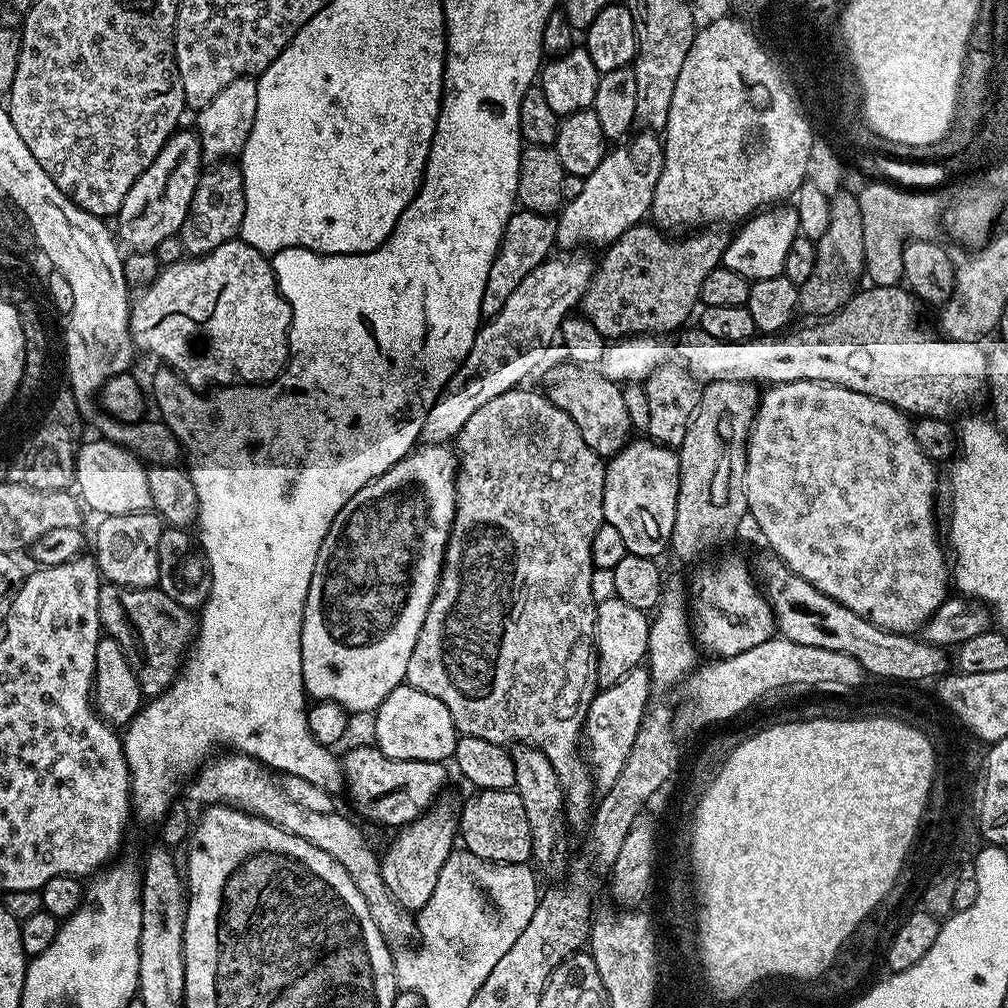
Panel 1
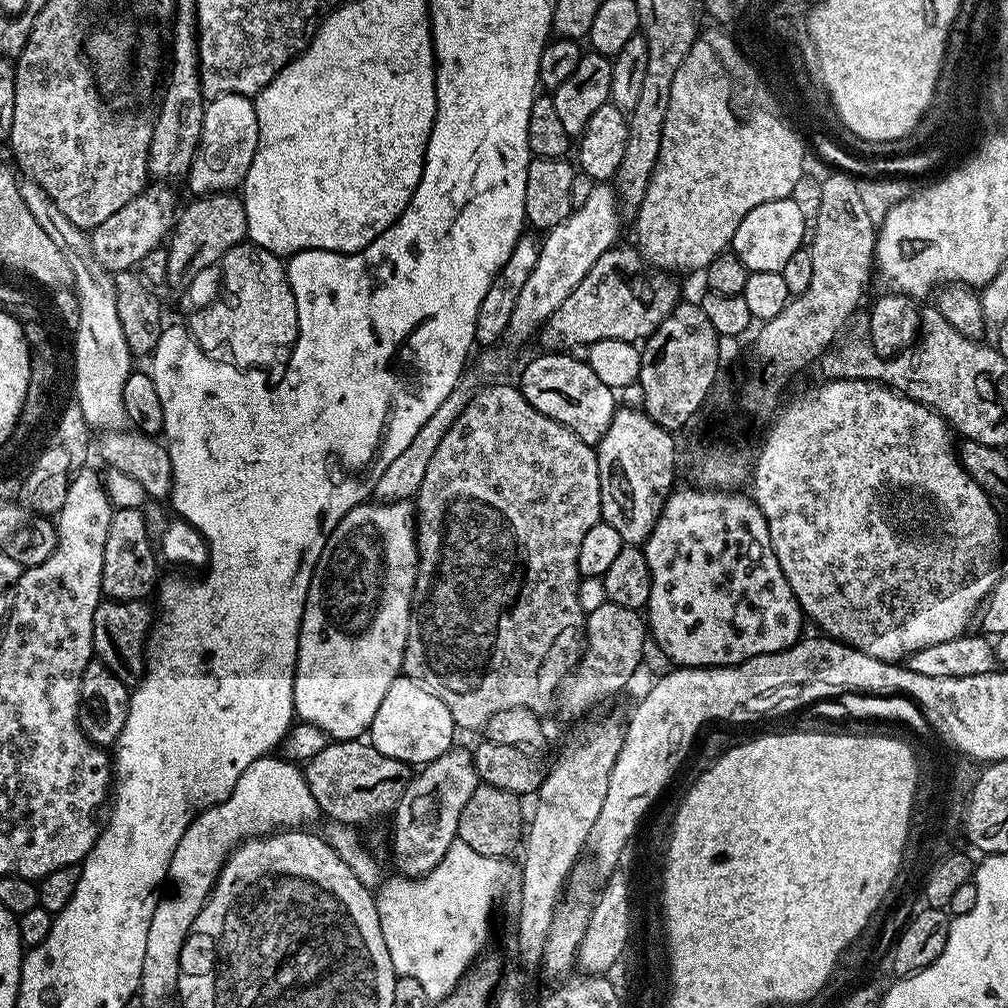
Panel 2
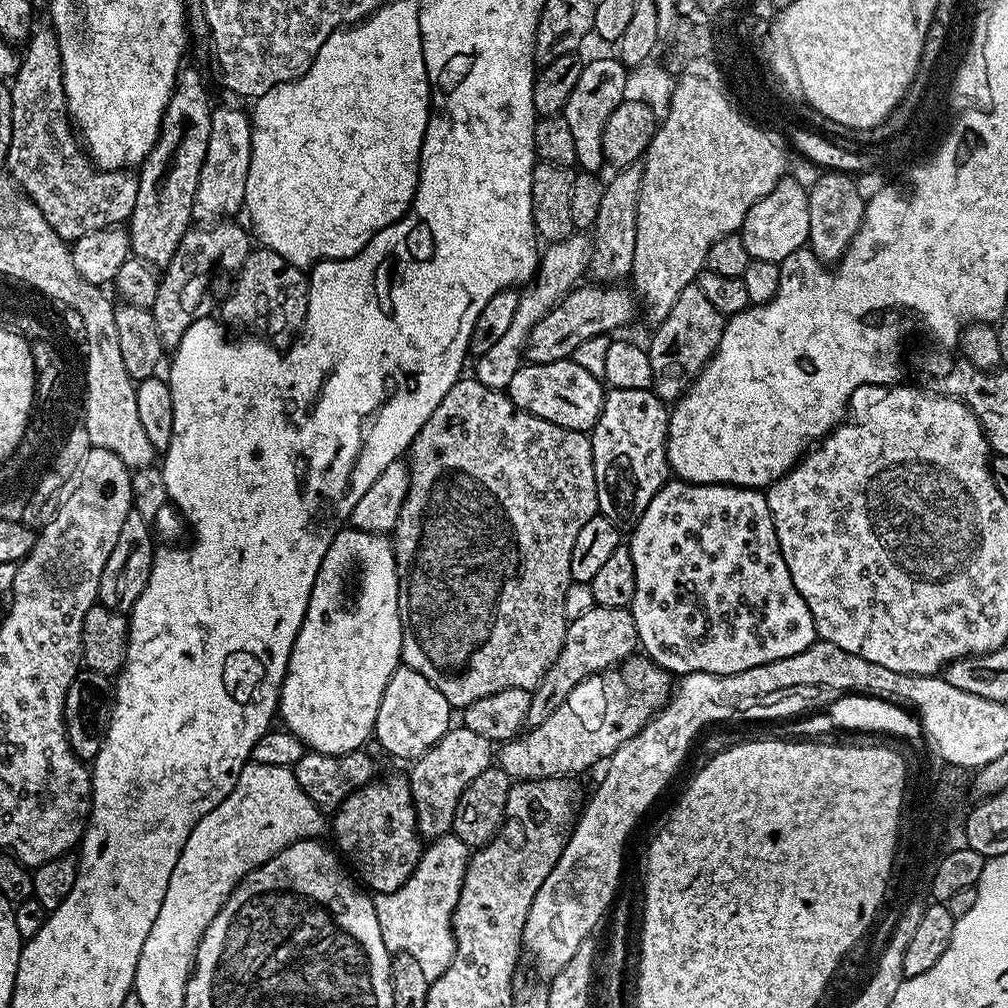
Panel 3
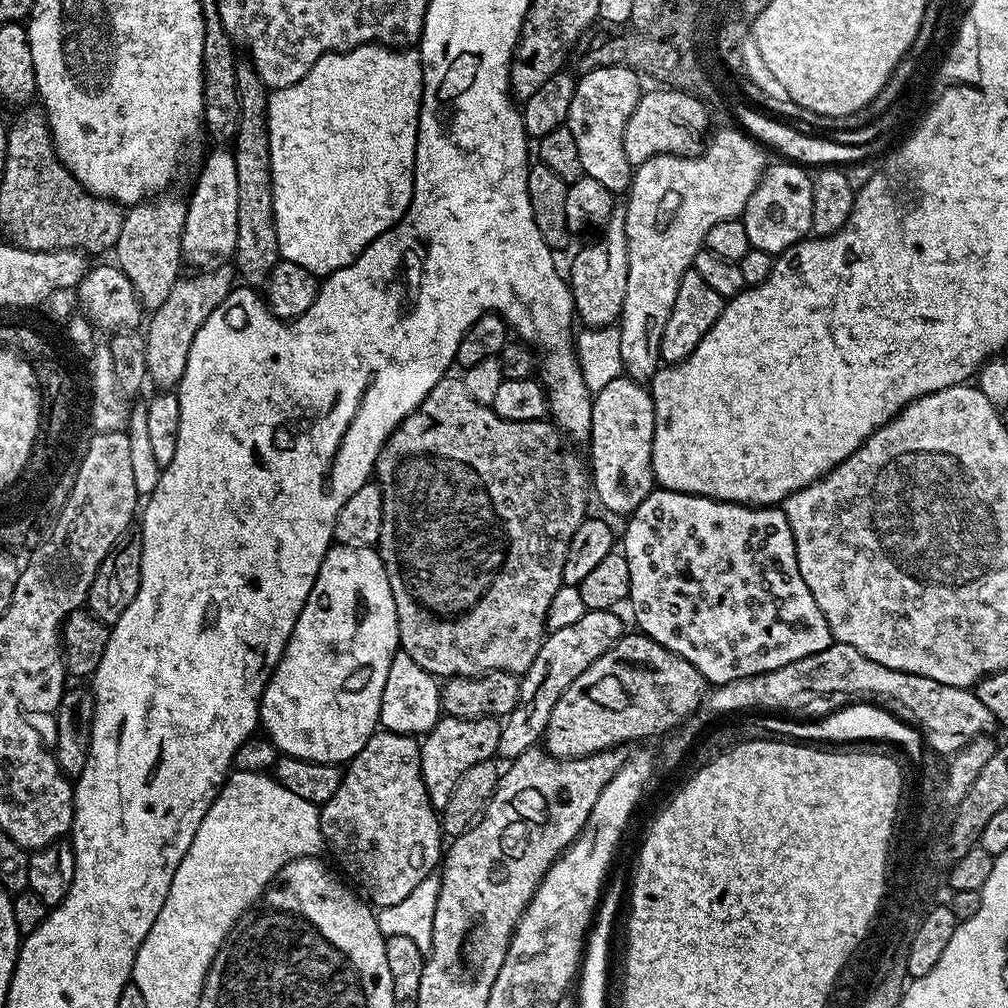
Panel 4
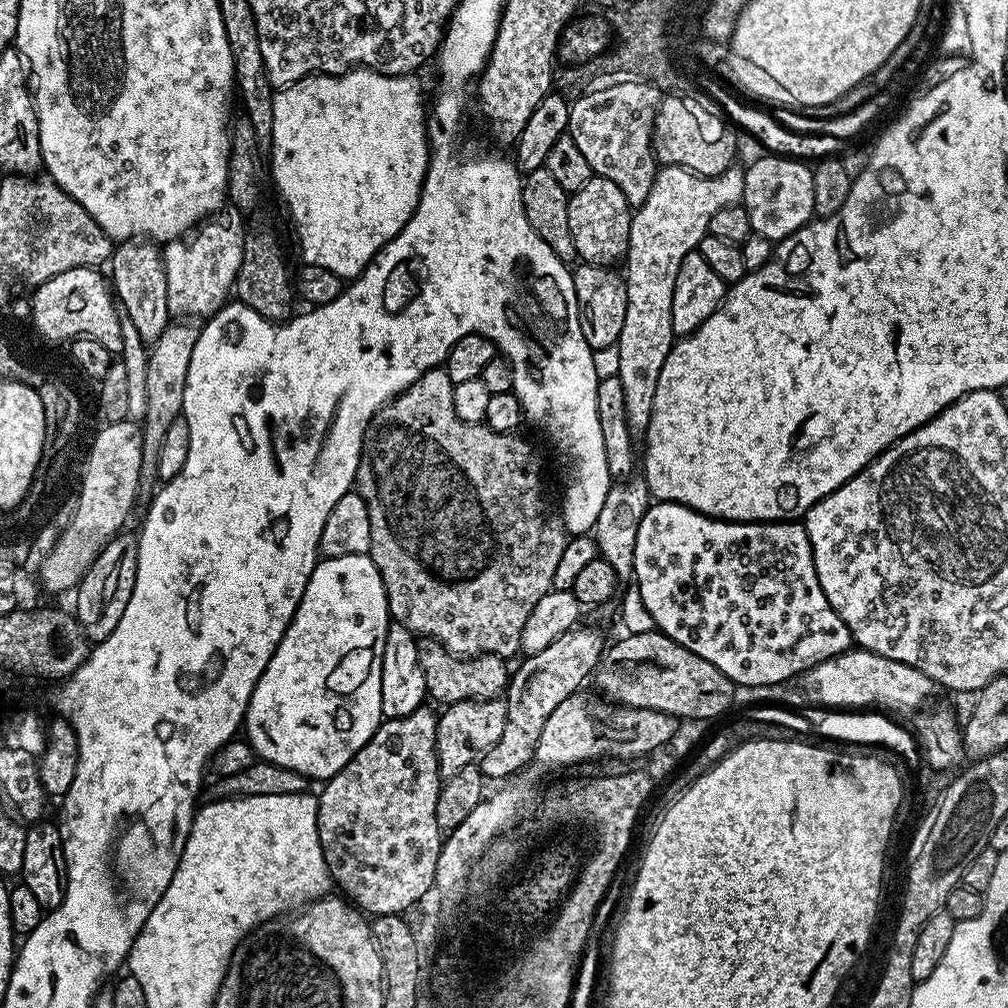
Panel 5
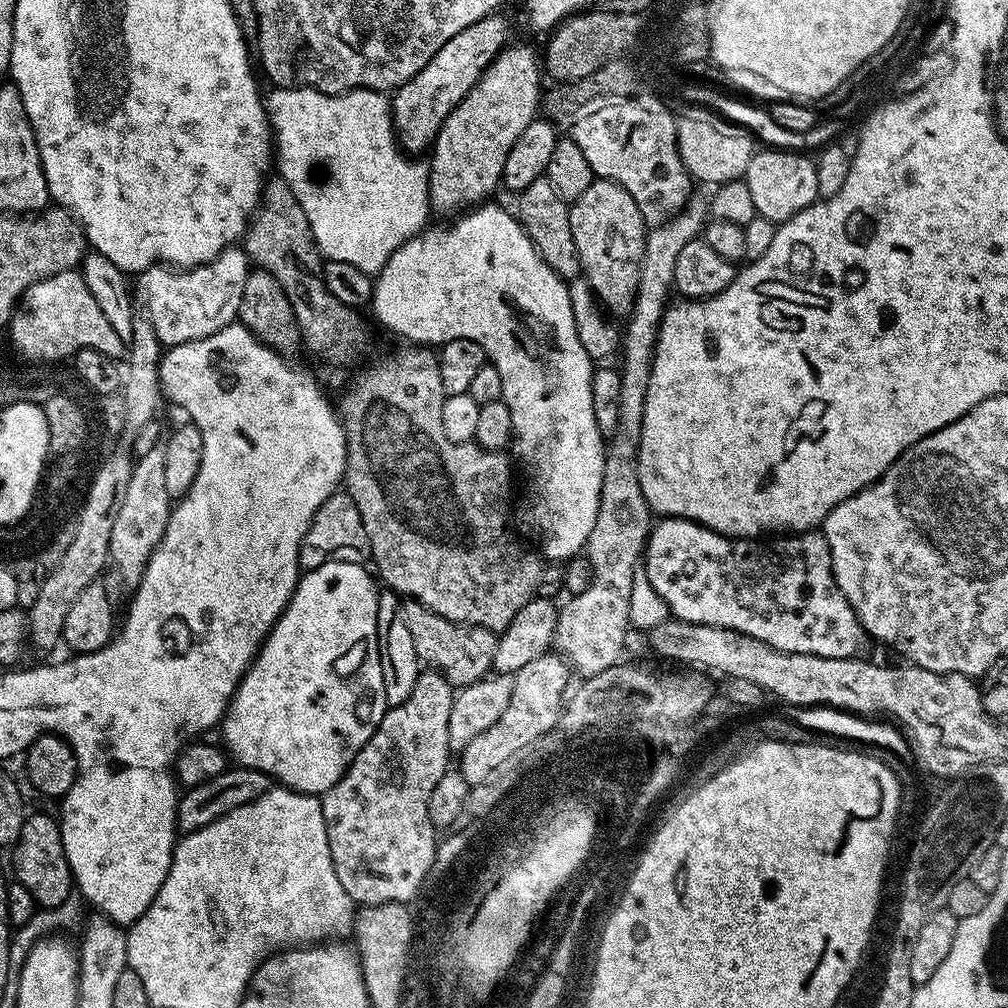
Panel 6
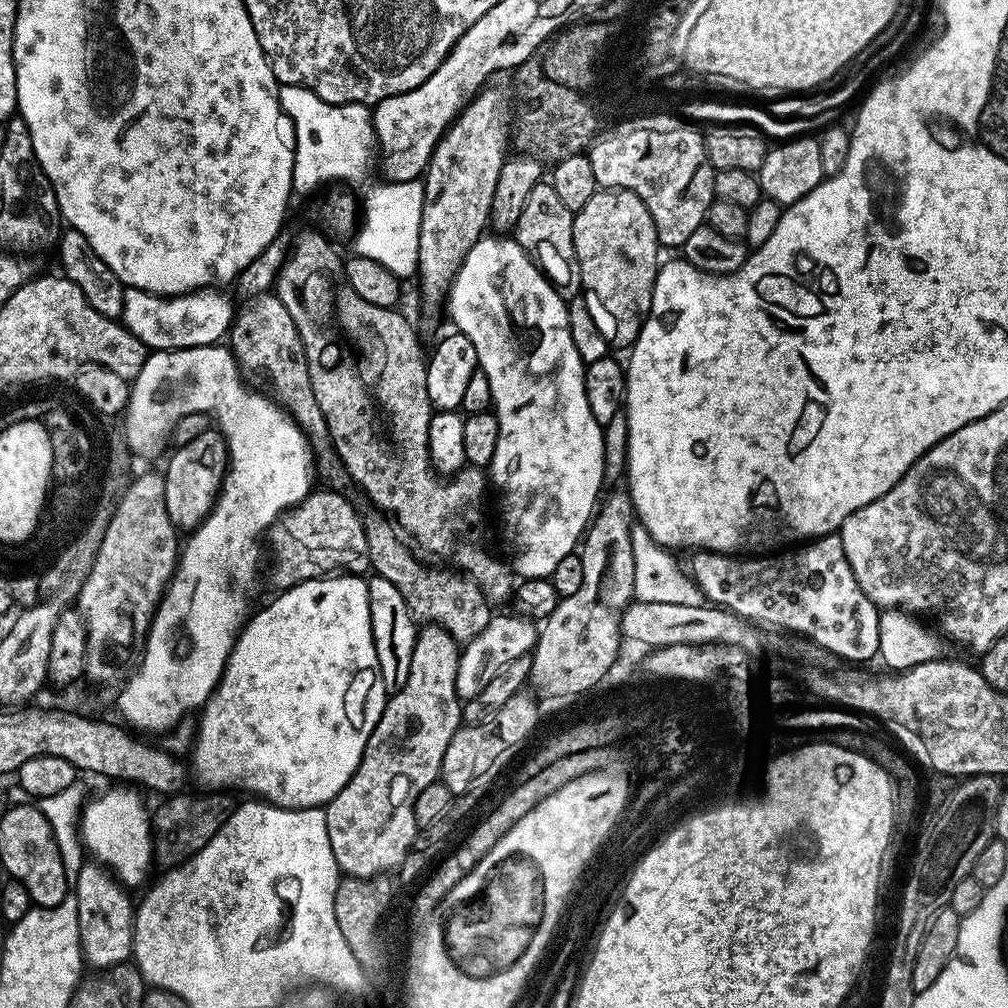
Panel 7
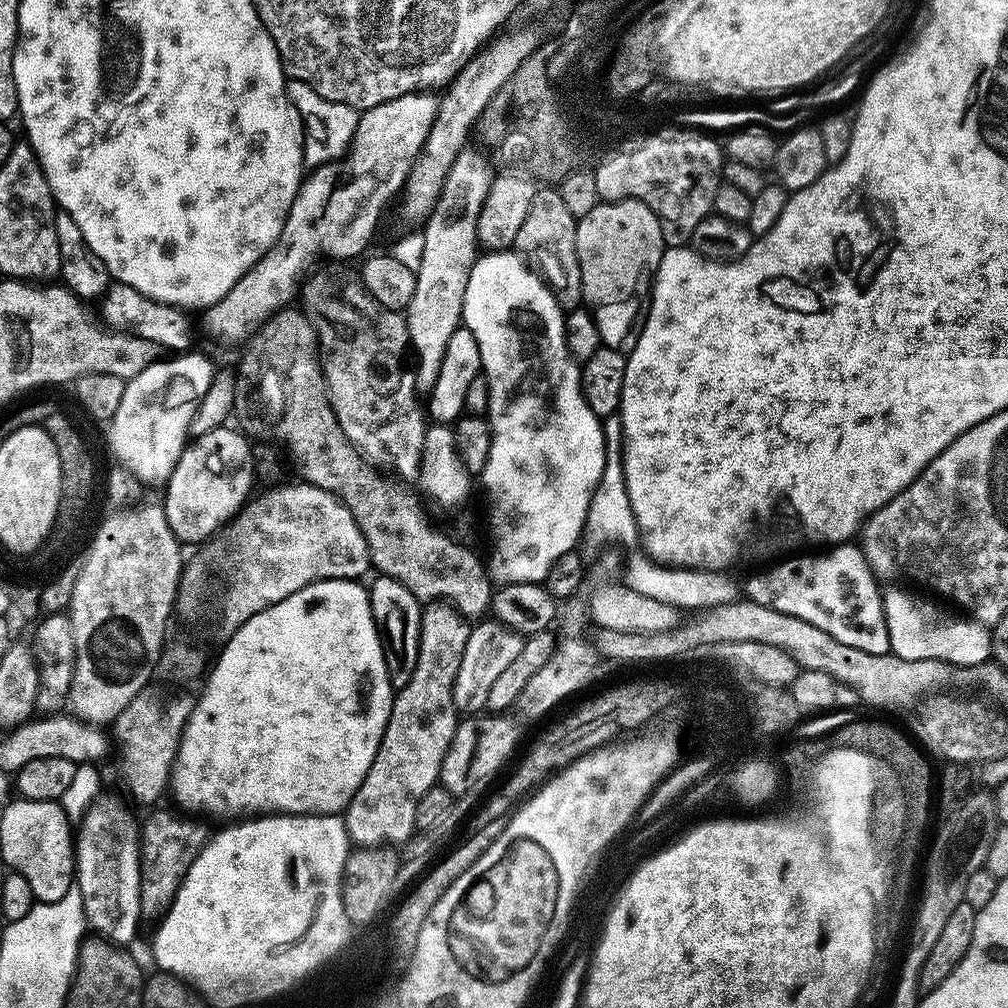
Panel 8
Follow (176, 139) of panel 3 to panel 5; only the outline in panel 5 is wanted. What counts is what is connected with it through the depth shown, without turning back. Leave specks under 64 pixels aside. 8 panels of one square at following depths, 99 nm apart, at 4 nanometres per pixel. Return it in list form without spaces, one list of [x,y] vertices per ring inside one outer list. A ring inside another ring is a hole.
[[[152,242],[117,243],[110,261],[111,268],[110,284],[123,315],[134,322],[134,327],[146,346],[158,342],[170,323],[166,270],[161,249]]]

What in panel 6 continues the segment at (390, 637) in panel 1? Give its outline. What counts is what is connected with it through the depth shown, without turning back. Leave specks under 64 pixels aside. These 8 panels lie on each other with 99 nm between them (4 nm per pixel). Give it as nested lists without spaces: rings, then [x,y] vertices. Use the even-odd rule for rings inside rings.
[[[337,558],[327,560],[322,566],[309,568],[301,575],[300,581],[296,584],[294,594],[290,598],[288,605],[284,607],[284,613],[278,618],[278,622],[270,629],[268,636],[261,644],[256,658],[252,662],[251,668],[244,673],[240,679],[240,684],[236,688],[232,701],[228,704],[228,710],[224,714],[222,729],[224,728],[223,747],[229,757],[239,767],[262,770],[271,776],[277,785],[291,788],[294,792],[307,792],[309,794],[323,794],[329,792],[337,782],[344,777],[344,771],[348,769],[349,763],[362,750],[362,746],[372,735],[376,733],[376,728],[382,722],[384,713],[388,711],[390,705],[386,698],[386,690],[382,682],[382,662],[380,661],[380,643],[376,633],[376,623],[378,622],[378,602],[380,592],[377,581],[373,573],[364,569],[365,565],[360,562],[353,562],[348,558]]]

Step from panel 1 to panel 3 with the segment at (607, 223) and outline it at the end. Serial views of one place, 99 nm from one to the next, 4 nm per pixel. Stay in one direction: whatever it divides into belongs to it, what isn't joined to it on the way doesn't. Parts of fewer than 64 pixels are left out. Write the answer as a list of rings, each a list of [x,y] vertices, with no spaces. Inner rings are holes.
[[[573,234],[567,240],[557,240],[545,247],[538,260],[534,279],[520,292],[518,310],[514,310],[514,318],[506,329],[506,335],[486,354],[475,357],[476,372],[474,379],[482,382],[482,386],[490,386],[490,390],[506,390],[510,386],[510,378],[520,369],[526,338],[530,338],[530,330],[544,320],[544,315],[555,308],[573,288],[577,287],[580,275],[585,275],[588,266],[590,240],[587,235]]]

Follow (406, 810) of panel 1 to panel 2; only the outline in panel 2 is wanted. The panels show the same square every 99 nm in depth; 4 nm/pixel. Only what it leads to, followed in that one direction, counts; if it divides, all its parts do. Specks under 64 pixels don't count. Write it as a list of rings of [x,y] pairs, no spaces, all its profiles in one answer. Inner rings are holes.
[[[367,739],[337,740],[330,742],[326,750],[310,758],[302,768],[310,792],[321,813],[337,824],[361,826],[379,816],[395,813],[400,799],[406,794],[414,772],[398,758],[386,758]]]

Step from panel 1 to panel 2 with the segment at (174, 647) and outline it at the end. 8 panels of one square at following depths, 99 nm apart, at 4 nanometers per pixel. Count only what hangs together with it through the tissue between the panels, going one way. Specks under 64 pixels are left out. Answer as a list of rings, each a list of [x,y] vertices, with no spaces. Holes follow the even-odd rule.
[[[101,599],[94,610],[94,630],[92,631],[92,650],[95,659],[100,660],[122,682],[135,686],[144,679],[148,637],[154,627],[154,612],[147,608],[144,600]]]

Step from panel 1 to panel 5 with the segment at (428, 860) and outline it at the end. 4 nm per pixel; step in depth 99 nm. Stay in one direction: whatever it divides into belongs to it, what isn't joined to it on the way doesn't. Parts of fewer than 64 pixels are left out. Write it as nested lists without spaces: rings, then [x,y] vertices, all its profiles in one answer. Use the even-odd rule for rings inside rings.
[[[504,698],[494,700],[463,700],[449,704],[439,713],[436,721],[436,757],[441,777],[458,774],[465,766],[477,763],[506,730],[508,721],[508,701]]]

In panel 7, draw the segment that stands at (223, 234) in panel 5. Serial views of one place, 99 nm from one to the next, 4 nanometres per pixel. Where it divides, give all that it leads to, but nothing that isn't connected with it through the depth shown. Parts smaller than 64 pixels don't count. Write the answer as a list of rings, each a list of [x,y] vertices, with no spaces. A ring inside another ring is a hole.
[[[209,286],[207,288],[200,288],[197,292],[183,292],[180,296],[155,296],[152,292],[143,292],[141,288],[129,288],[125,287],[123,289],[123,300],[121,302],[121,312],[119,315],[119,319],[122,321],[125,328],[128,329],[129,332],[133,332],[136,337],[144,344],[145,349],[155,350],[157,352],[173,352],[174,350],[178,350],[179,348],[201,348],[202,346],[206,346],[207,344],[214,344],[224,339],[229,335],[232,321],[234,319],[234,304],[232,308],[232,300],[227,296],[224,292],[219,292],[219,287]]]

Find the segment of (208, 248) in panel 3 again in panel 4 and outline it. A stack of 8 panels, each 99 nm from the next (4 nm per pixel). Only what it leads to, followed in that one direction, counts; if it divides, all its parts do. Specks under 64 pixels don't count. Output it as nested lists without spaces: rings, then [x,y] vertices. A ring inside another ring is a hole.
[[[217,266],[207,270],[197,271],[196,276],[181,275],[179,280],[174,282],[174,290],[170,290],[166,302],[162,302],[162,306],[151,309],[149,318],[146,320],[146,328],[148,324],[148,332],[143,333],[146,342],[146,366],[148,367],[148,380],[156,383],[155,386],[160,390],[172,390],[179,385],[182,374],[186,374],[186,358],[190,358],[190,346],[194,346],[194,334],[198,334],[198,330],[206,322],[206,318],[210,318],[210,314],[215,310],[224,299],[230,295],[234,287],[234,272],[231,267]]]

